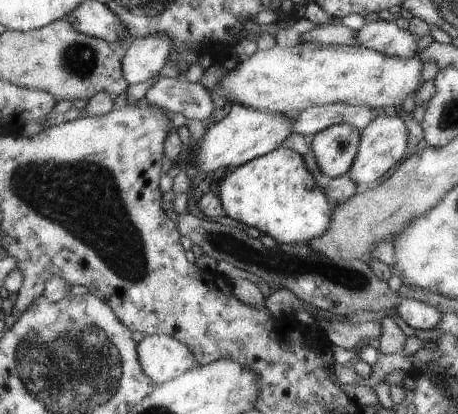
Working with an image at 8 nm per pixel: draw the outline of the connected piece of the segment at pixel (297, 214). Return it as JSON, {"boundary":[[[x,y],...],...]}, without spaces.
{"boundary":[[[278,146],[242,166],[229,169],[218,189],[227,217],[256,228],[278,244],[306,244],[329,230],[333,206],[328,203],[323,189],[314,187],[314,179],[306,171],[302,157],[292,149]]]}

